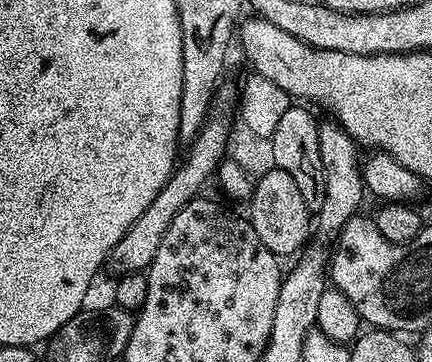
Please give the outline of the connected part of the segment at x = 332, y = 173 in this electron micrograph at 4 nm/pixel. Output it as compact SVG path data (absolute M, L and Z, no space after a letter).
M335 121L320 123L318 133L318 154L322 156L322 177L326 185L326 197L322 201L322 209L315 212L314 227L320 230L324 239L331 240L340 234L340 230L361 210L364 199L366 200L366 188L362 172L361 160L357 159L358 145L342 129L342 125Z

